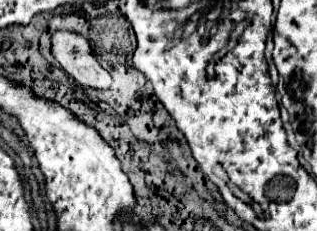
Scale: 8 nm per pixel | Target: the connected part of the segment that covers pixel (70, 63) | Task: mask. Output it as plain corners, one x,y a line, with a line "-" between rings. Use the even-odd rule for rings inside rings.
57,31
51,35
51,53
59,65
83,87
109,89
111,75
95,59
89,41
75,31

